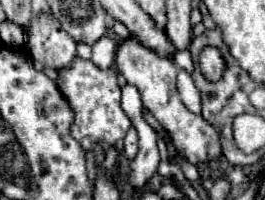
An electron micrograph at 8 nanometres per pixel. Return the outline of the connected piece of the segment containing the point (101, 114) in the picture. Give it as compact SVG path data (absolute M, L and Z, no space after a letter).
M80 57L74 59L70 69L60 71L62 79L62 95L68 99L70 107L76 111L76 119L72 125L72 137L84 147L94 149L94 145L100 141L104 149L114 145L118 151L124 147L126 131L130 129L130 119L120 107L120 87L116 83L116 71L114 69L98 69L92 61L84 61Z

